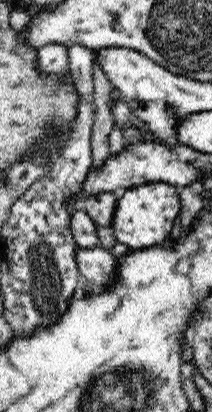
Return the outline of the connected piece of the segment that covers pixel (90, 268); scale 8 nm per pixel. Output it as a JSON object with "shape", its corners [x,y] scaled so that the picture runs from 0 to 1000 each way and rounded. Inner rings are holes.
{"shape":[[[476,597],[358,607],[373,660],[434,684],[434,709],[462,711],[547,677],[547,624]]]}

